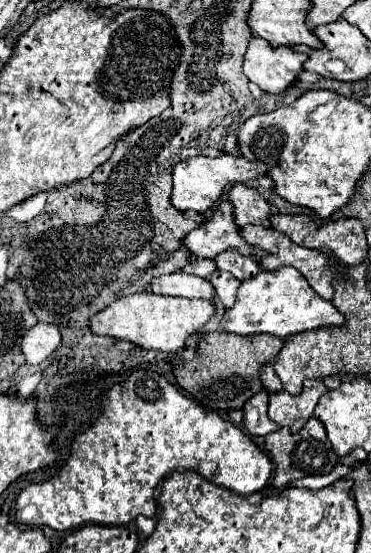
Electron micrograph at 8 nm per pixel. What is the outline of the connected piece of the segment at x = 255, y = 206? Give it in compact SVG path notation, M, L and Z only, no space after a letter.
M237 183L227 193L227 199L233 205L233 219L239 227L245 227L249 223L269 227L269 207L271 205L255 189Z

